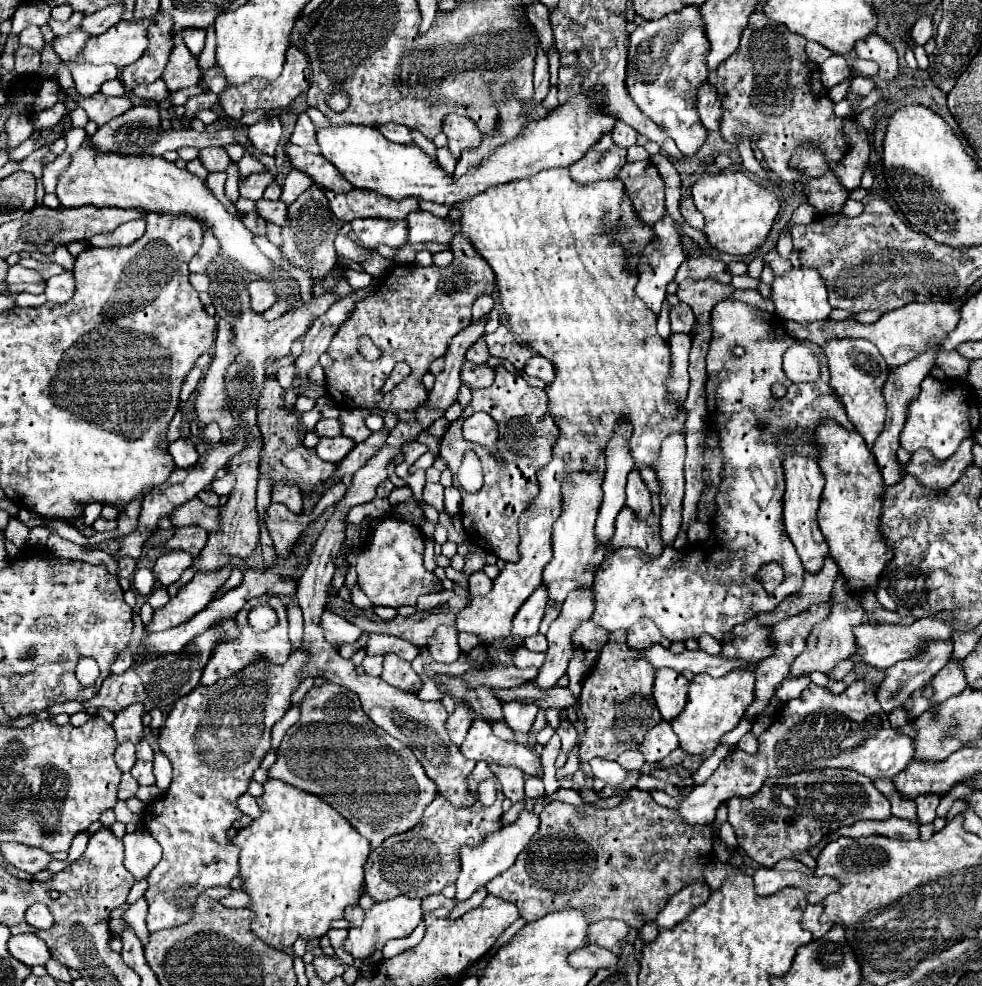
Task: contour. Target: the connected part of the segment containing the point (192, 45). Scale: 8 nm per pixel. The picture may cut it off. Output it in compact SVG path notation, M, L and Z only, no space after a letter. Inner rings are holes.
M184 30L184 34L180 34L184 44L188 46L188 50L196 56L202 52L204 48L204 30Z

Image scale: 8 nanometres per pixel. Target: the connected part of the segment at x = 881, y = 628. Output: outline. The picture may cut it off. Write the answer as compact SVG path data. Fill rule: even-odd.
M934 616L920 618L910 626L890 626L890 624L868 624L868 622L864 622L852 630L854 638L856 638L856 652L850 656L850 660L852 662L862 660L868 666L876 666L876 668L886 670L900 660L914 658L916 650L928 640L950 640L952 630L954 630L954 626L948 626ZM858 652L862 652L862 654L858 656Z

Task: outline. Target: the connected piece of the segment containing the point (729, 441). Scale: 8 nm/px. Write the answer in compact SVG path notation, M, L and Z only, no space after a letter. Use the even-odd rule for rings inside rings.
M724 300L718 302L712 310L712 346L708 348L706 358L706 402L708 402L708 426L718 426L718 442L724 454L724 470L722 482L716 494L718 512L714 516L714 524L710 524L710 536L704 542L688 544L684 550L674 550L666 546L658 558L644 558L642 550L636 548L620 548L604 566L600 566L596 574L596 610L592 620L608 632L628 630L640 618L650 618L664 638L670 642L700 638L702 634L710 634L718 642L724 640L732 632L732 626L754 618L760 612L774 610L784 598L796 594L804 582L804 566L792 546L790 540L784 540L784 520L782 520L782 496L784 496L784 470L782 462L790 451L803 456L810 456L819 462L820 447L816 443L816 426L824 418L832 418L834 422L842 422L848 430L854 430L852 422L848 422L846 412L840 400L828 392L816 392L814 400L814 382L794 384L786 378L782 370L782 354L796 344L792 336L786 334L784 324L776 322L773 313L758 309L744 302ZM746 346L746 354L742 358L732 356L730 348ZM774 382L784 382L788 386L788 394L784 400L776 400L770 392ZM766 562L778 562L784 568L784 582L768 594L762 584L754 582L752 574L760 570Z

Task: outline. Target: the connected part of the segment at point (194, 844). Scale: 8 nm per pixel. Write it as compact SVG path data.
M296 650L282 666L268 666L264 662L256 662L234 678L224 678L208 688L198 686L174 704L160 736L160 750L172 764L170 792L166 792L164 798L148 804L142 816L148 832L158 840L164 850L160 864L148 874L150 886L144 894L144 898L148 900L148 932L186 924L188 918L192 918L196 898L206 888L228 886L228 882L238 876L240 850L230 844L226 834L232 824L242 816L242 812L238 810L238 798L248 790L252 772L260 766L266 752L270 750L270 730L290 708L290 696L300 684L298 672L306 660L308 652Z

